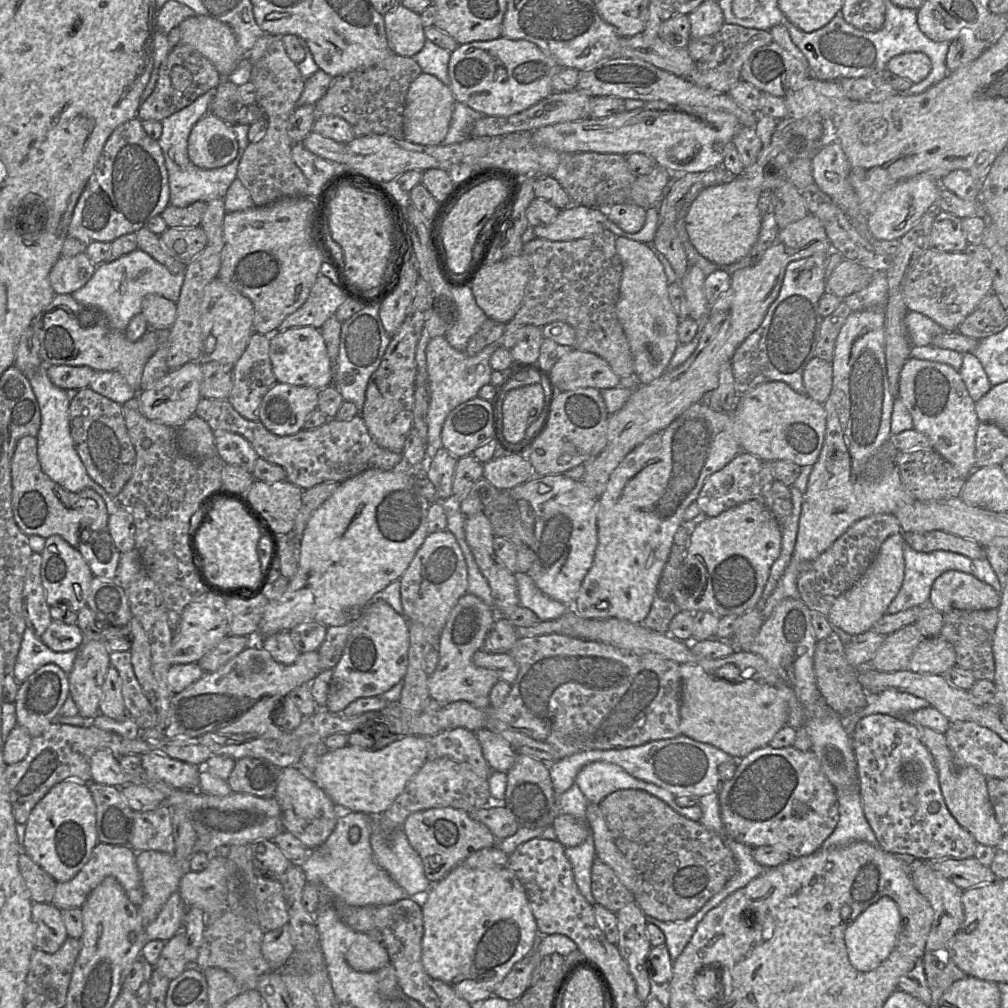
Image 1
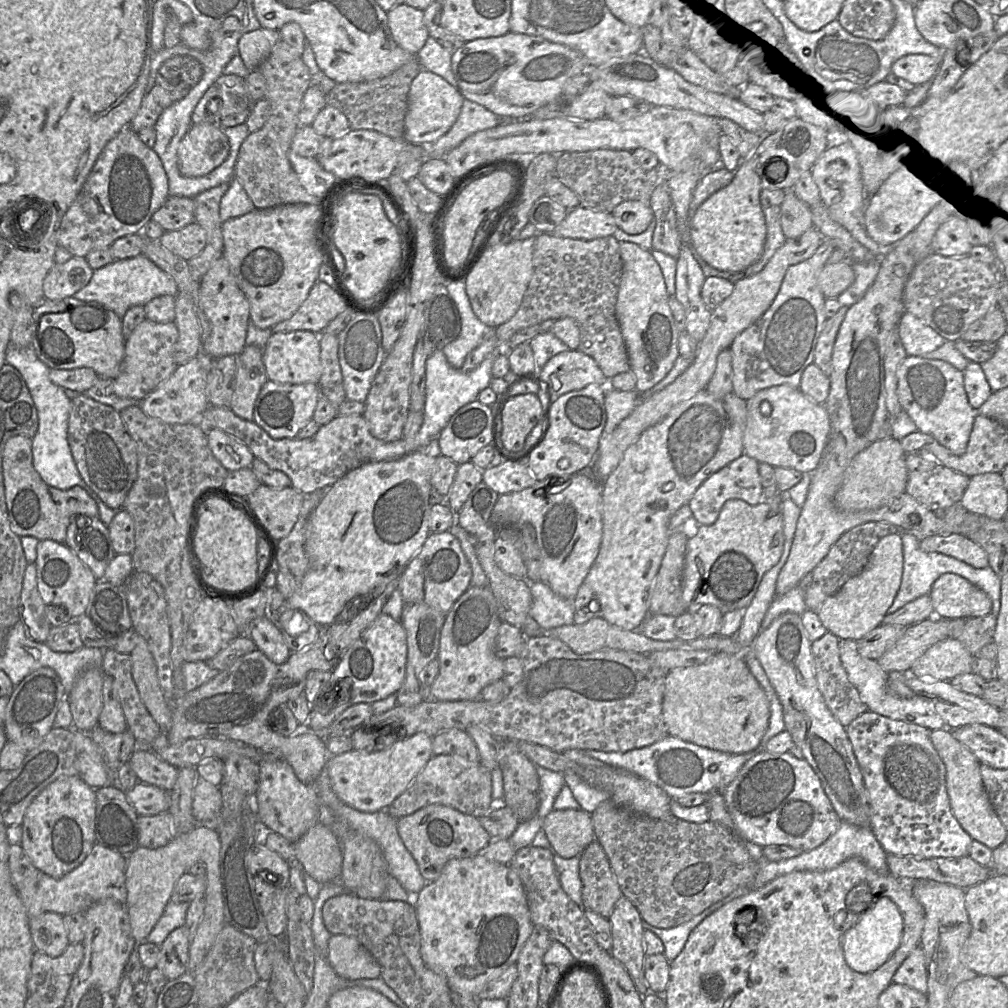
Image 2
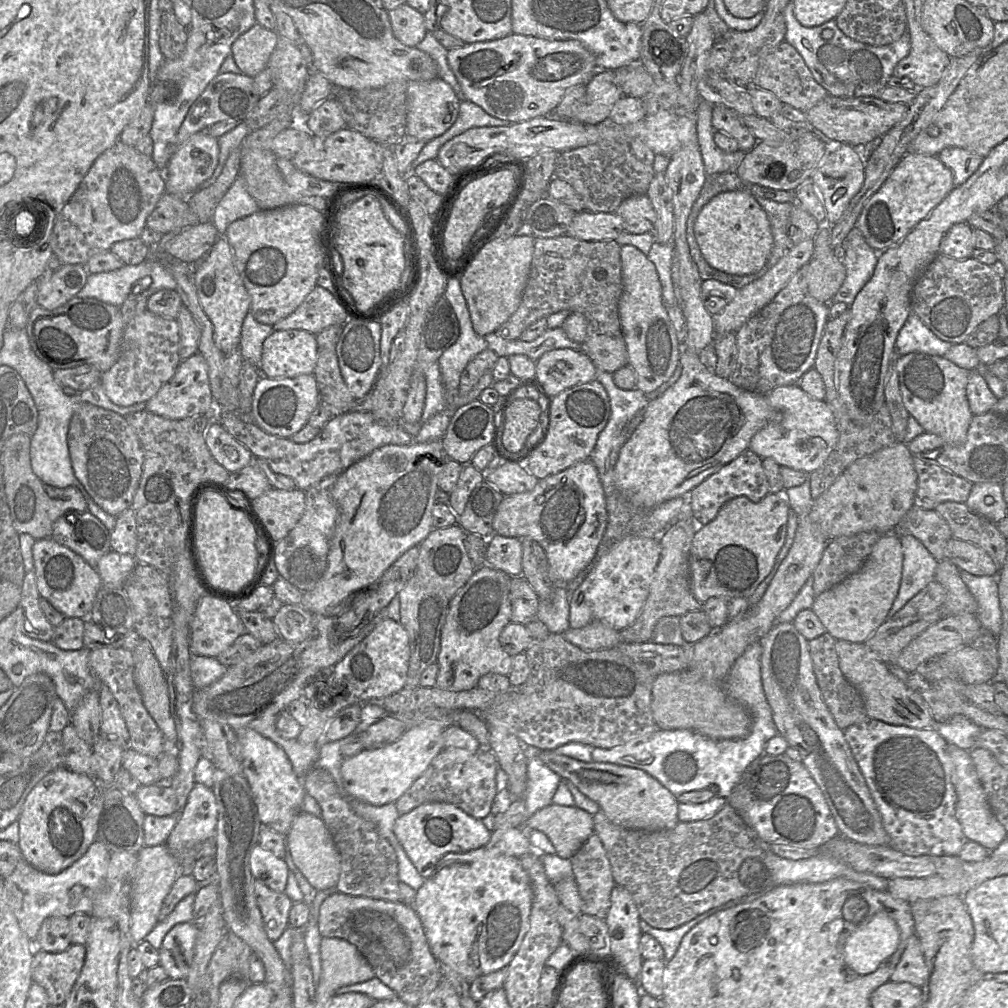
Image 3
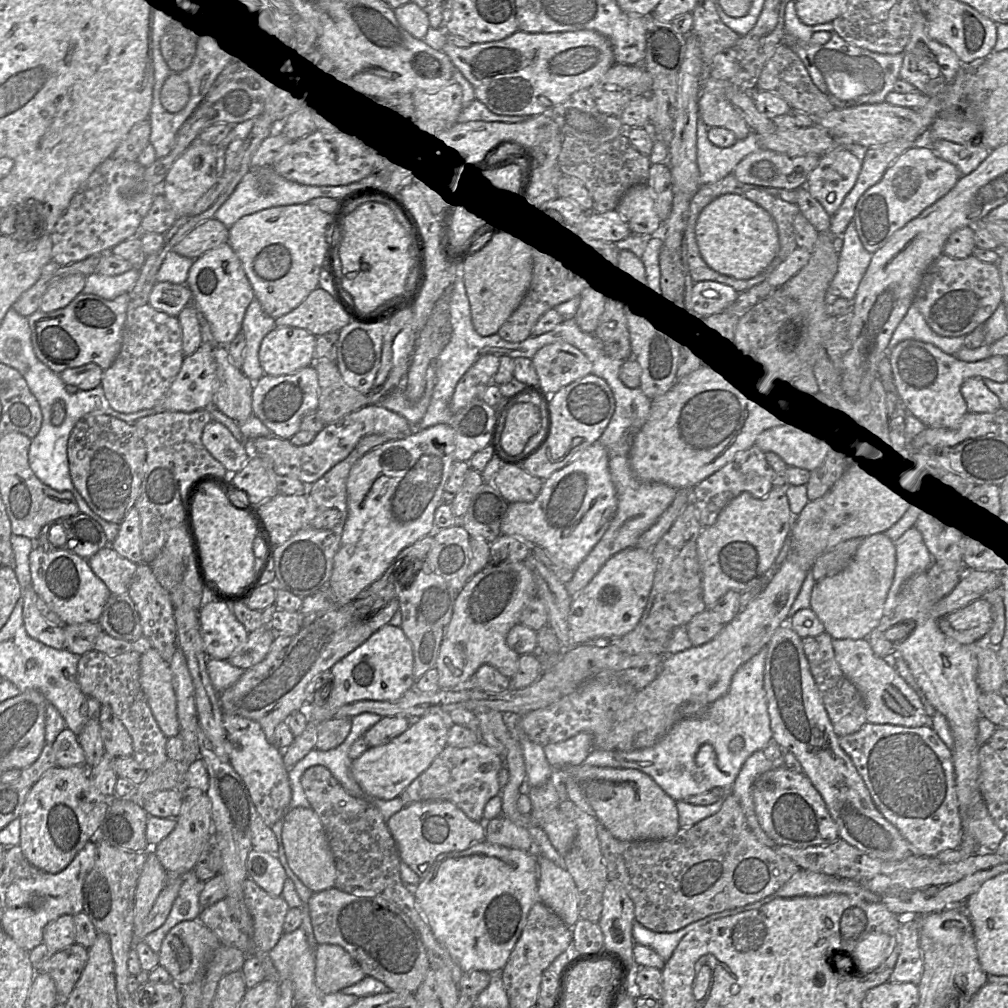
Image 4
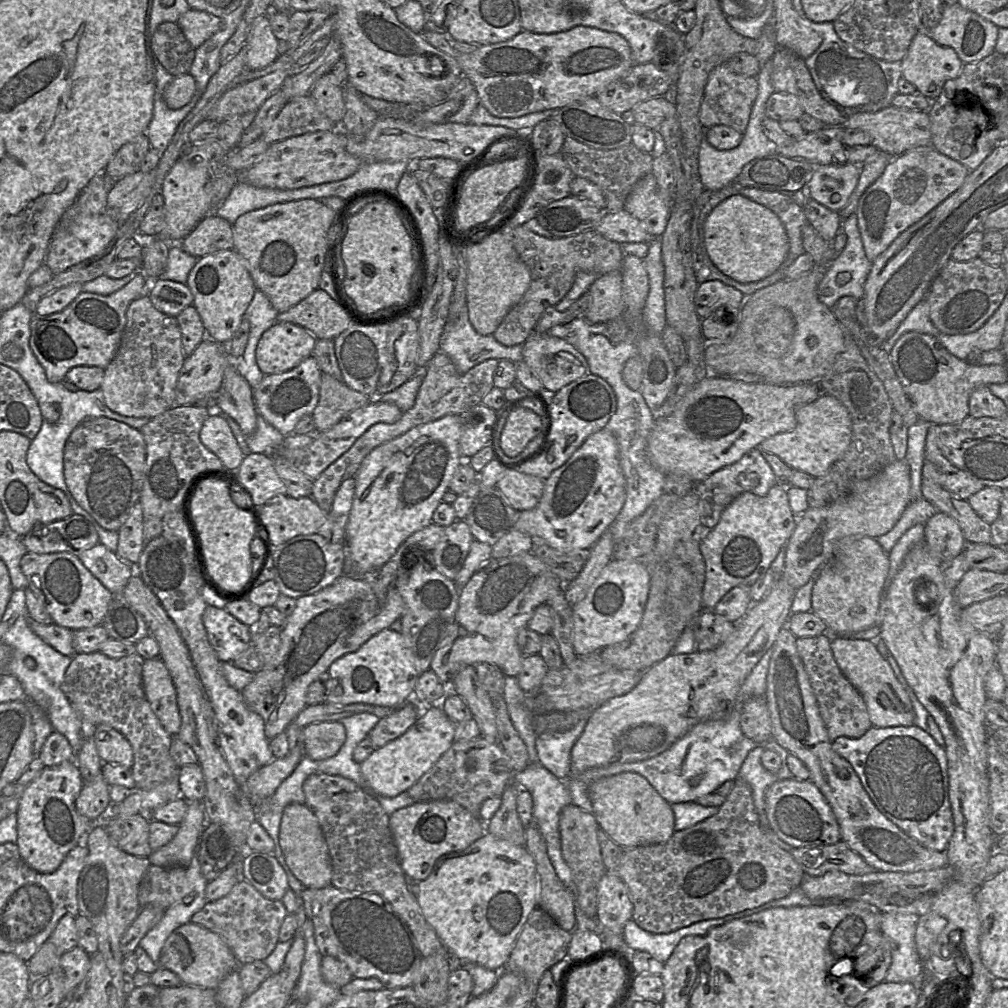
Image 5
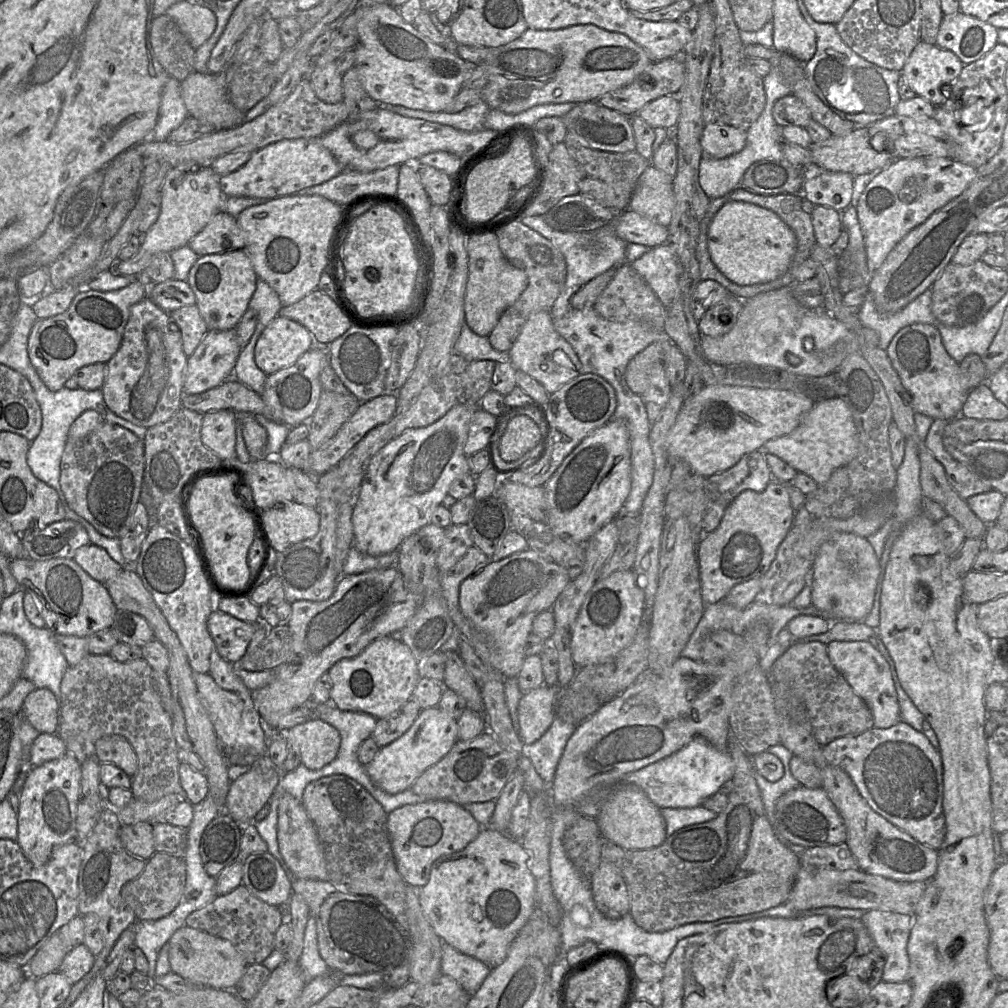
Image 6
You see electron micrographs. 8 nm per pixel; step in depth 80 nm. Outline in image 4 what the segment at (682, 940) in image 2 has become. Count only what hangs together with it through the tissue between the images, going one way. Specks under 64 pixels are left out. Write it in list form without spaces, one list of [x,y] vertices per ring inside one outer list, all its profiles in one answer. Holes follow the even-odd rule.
[[[706,916],[692,922],[677,931],[665,933],[649,930],[637,920],[634,920],[632,927],[633,940],[636,944],[641,944],[653,949],[663,961],[666,962],[672,956],[681,938],[689,931],[695,930],[708,923],[709,917],[710,916]]]

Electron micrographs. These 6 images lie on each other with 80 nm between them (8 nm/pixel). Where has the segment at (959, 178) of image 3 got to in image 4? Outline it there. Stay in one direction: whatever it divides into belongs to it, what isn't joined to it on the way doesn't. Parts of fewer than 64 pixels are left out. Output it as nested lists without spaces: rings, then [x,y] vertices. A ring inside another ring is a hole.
[[[937,139],[931,142],[930,147],[940,158],[955,165],[962,176],[974,171],[991,152],[978,140],[958,144]]]

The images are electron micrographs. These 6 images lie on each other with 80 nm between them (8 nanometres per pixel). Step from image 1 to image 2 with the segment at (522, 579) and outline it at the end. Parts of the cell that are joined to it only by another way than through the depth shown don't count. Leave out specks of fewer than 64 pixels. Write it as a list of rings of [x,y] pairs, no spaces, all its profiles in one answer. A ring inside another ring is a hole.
[[[542,581],[530,582],[532,605],[529,615],[543,631],[574,623],[573,601],[555,594]]]

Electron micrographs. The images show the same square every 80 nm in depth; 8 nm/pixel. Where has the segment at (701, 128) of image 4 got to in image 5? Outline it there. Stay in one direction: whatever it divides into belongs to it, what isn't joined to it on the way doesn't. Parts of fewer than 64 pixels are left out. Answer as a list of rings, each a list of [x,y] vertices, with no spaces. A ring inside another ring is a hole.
[[[772,58],[764,64],[756,77],[758,83],[758,94],[753,103],[747,129],[743,134],[741,143],[737,147],[730,150],[718,150],[714,148],[708,142],[705,130],[705,135],[701,141],[699,150],[699,172],[704,189],[720,190],[736,181],[743,167],[750,161],[761,156],[778,154],[777,145],[768,139],[762,127],[763,120],[766,117],[766,102],[771,94],[775,92],[771,83],[771,71]]]

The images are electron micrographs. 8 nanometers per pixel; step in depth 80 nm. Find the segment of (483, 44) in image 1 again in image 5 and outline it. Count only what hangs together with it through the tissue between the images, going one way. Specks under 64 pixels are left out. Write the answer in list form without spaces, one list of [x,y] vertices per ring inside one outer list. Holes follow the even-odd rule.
[[[575,26],[550,34],[522,30],[506,41],[479,45],[471,53],[457,51],[441,33],[424,30],[421,34],[458,62],[463,76],[473,83],[479,103],[496,117],[521,117],[596,96],[634,65],[624,37],[595,27]]]

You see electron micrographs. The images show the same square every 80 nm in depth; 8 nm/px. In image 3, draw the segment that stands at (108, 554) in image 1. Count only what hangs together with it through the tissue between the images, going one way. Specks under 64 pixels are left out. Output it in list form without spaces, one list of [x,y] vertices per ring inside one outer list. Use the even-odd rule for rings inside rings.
[[[69,511],[54,522],[51,539],[96,567],[100,558],[111,551],[110,533],[89,511]]]

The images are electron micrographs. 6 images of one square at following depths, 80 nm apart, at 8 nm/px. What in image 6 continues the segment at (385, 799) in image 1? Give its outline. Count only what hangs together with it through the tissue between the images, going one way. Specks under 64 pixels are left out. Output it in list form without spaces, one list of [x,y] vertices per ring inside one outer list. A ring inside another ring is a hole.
[[[438,706],[422,709],[412,726],[398,739],[380,748],[373,760],[365,766],[371,780],[389,794],[409,789],[425,770],[440,761],[458,740],[458,721]]]

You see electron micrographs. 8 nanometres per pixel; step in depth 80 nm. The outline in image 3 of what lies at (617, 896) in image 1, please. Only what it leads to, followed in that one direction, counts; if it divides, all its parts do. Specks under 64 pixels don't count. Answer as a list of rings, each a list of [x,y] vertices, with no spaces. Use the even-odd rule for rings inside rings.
[[[594,832],[570,861],[581,898],[581,912],[605,919],[616,883],[599,836]]]

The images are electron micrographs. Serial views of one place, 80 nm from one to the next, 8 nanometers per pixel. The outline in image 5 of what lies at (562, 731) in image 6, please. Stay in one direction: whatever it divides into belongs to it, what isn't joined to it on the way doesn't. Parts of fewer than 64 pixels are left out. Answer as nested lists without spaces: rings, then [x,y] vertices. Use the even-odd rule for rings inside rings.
[[[583,719],[565,732],[537,735],[537,761],[562,781],[570,776],[571,750],[583,733],[586,723],[587,719]]]

